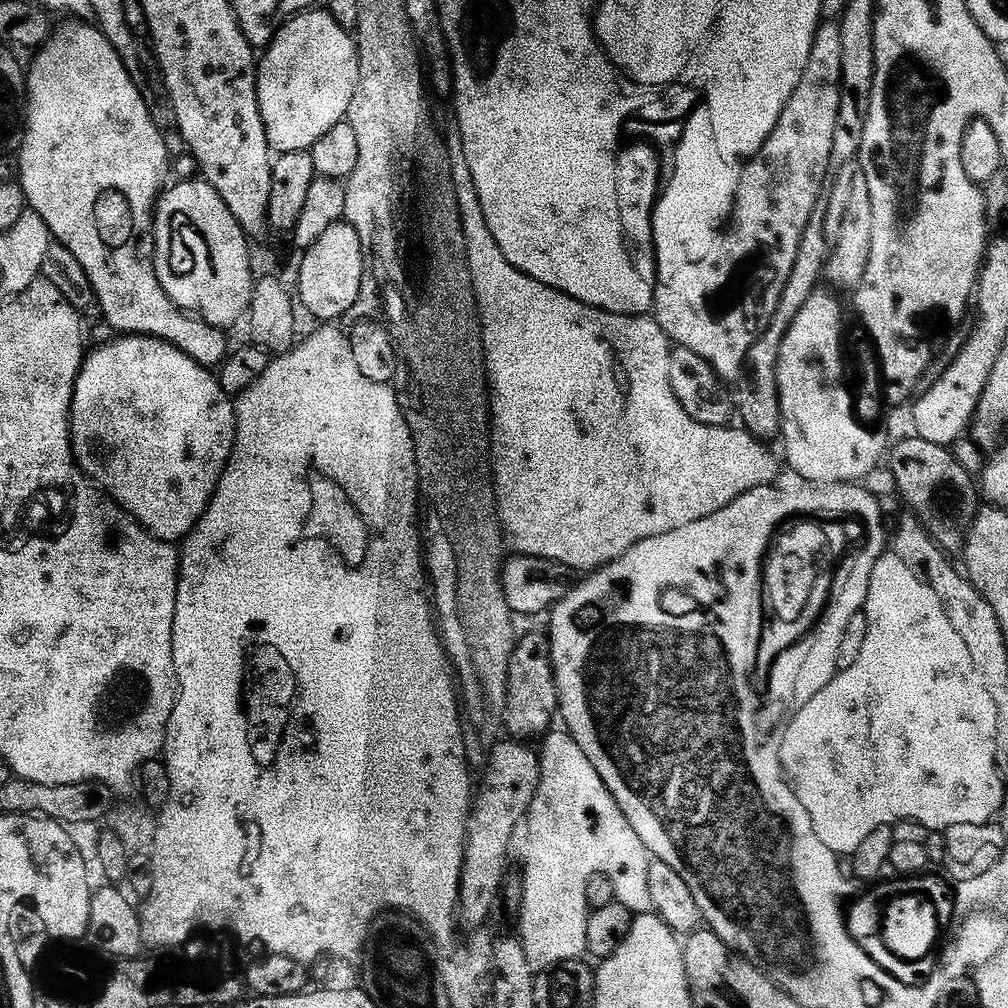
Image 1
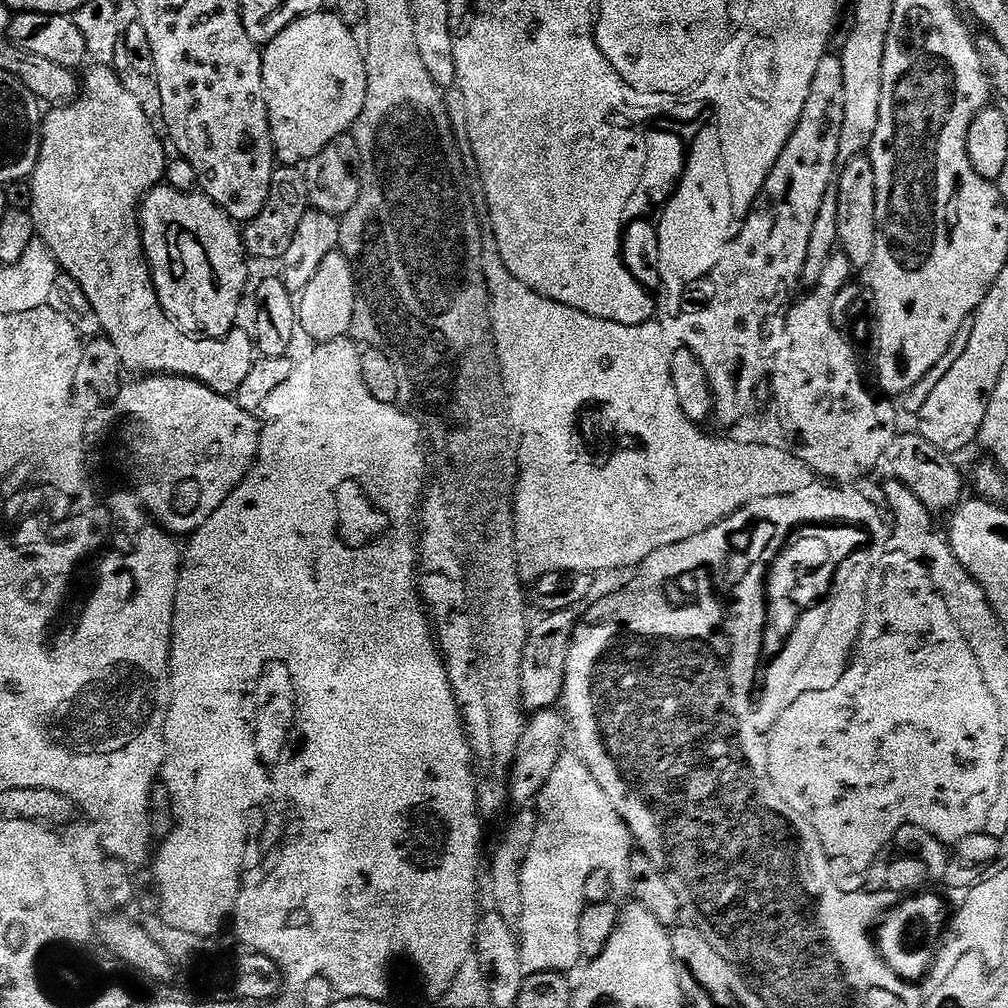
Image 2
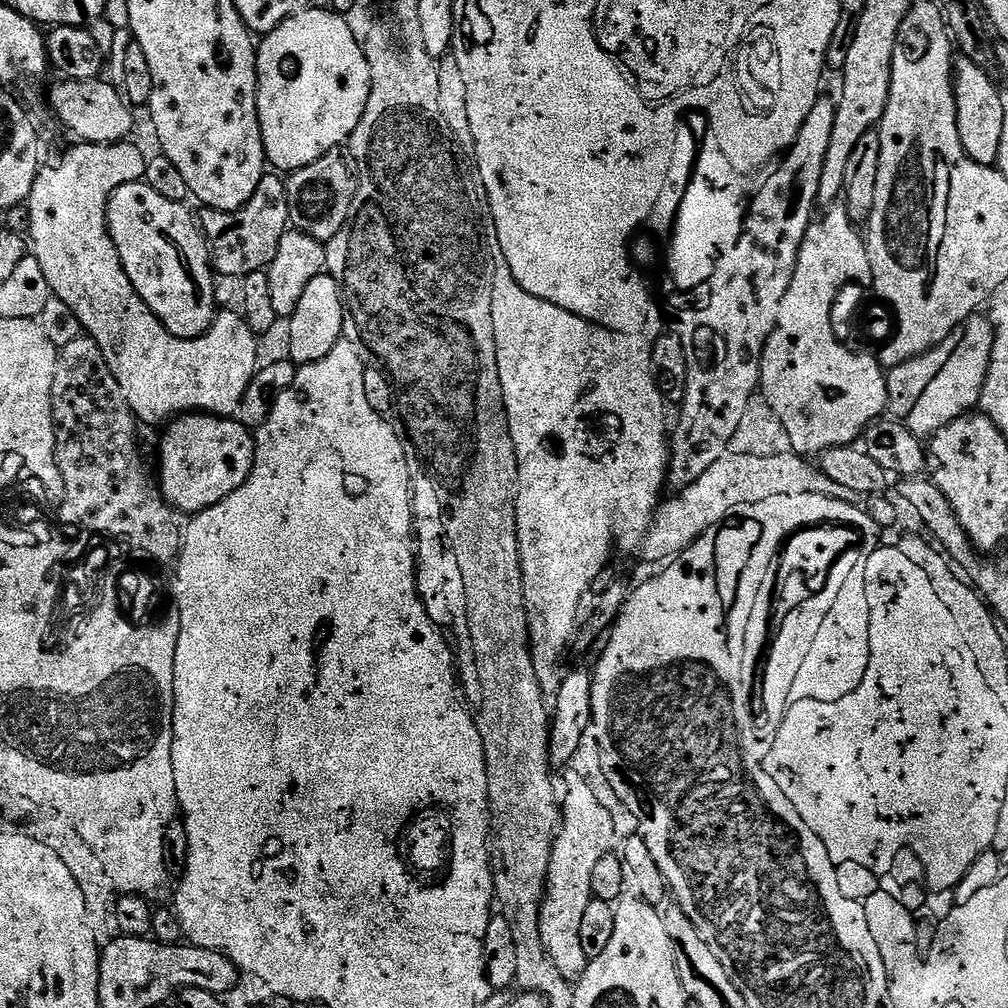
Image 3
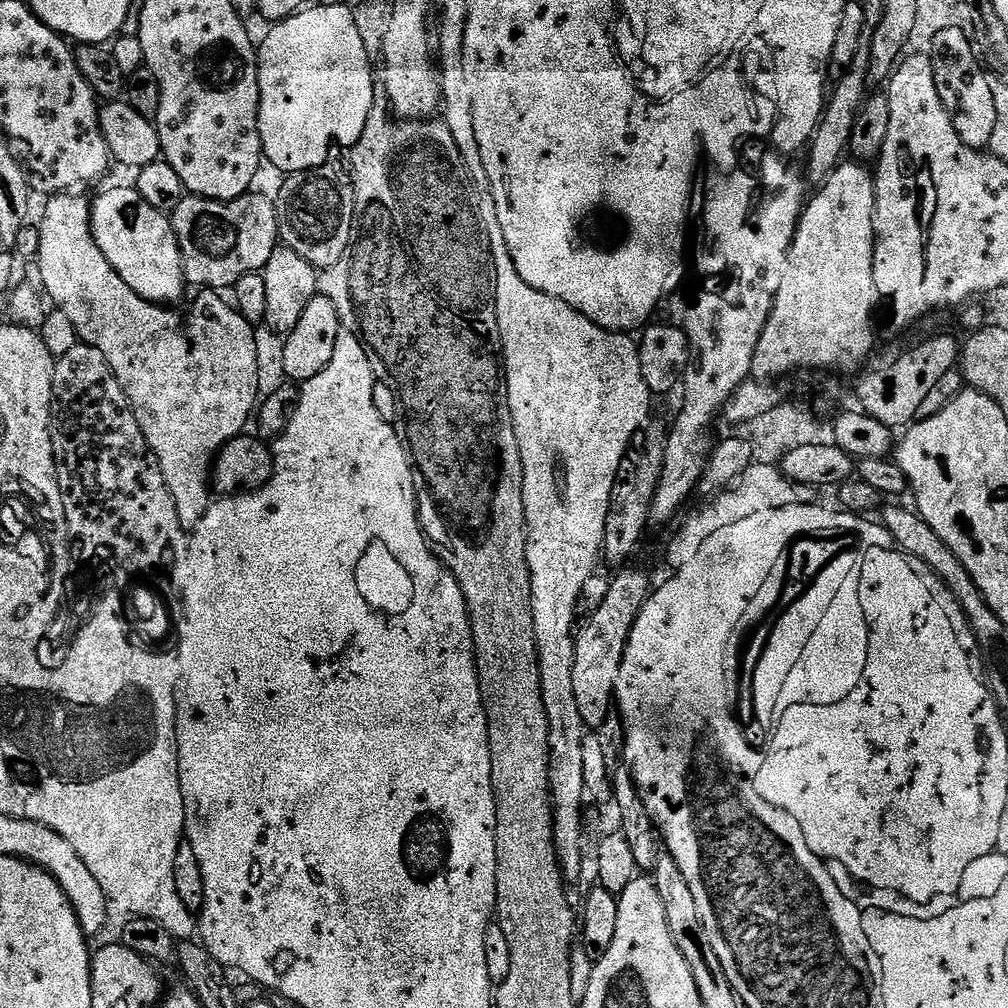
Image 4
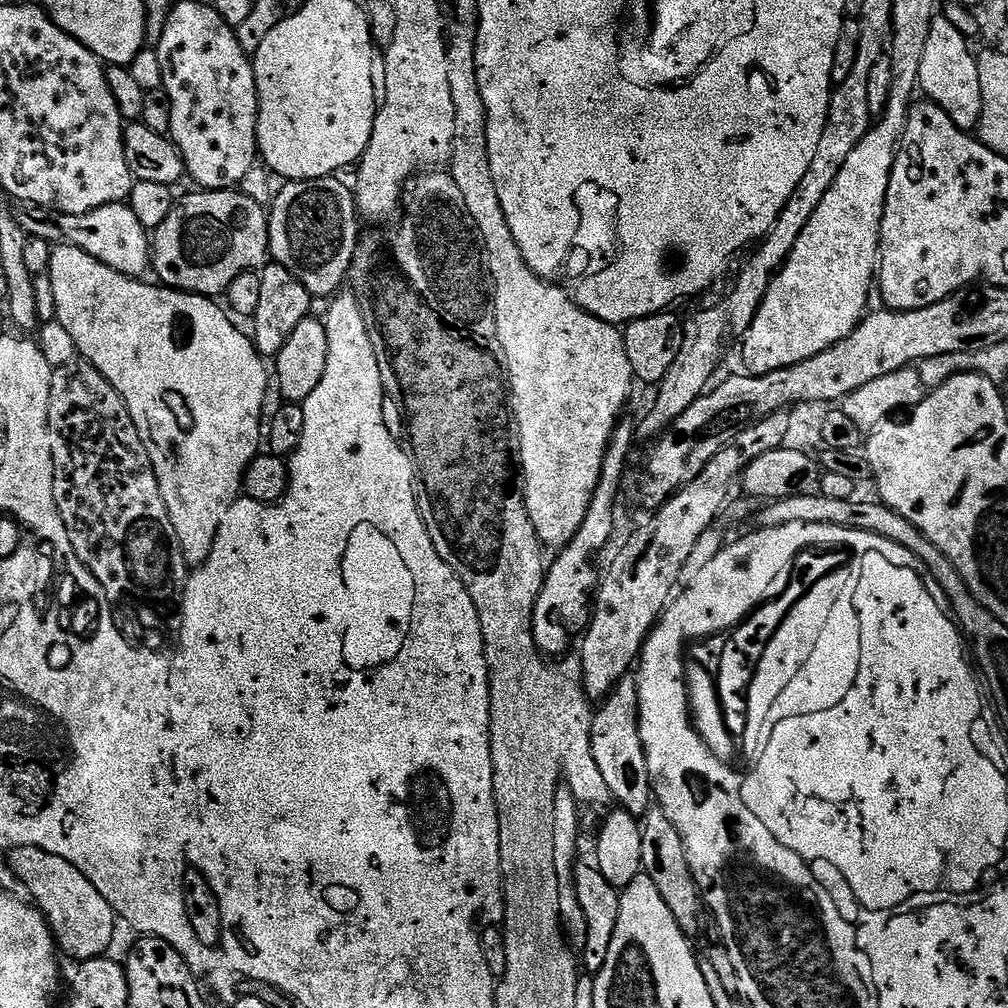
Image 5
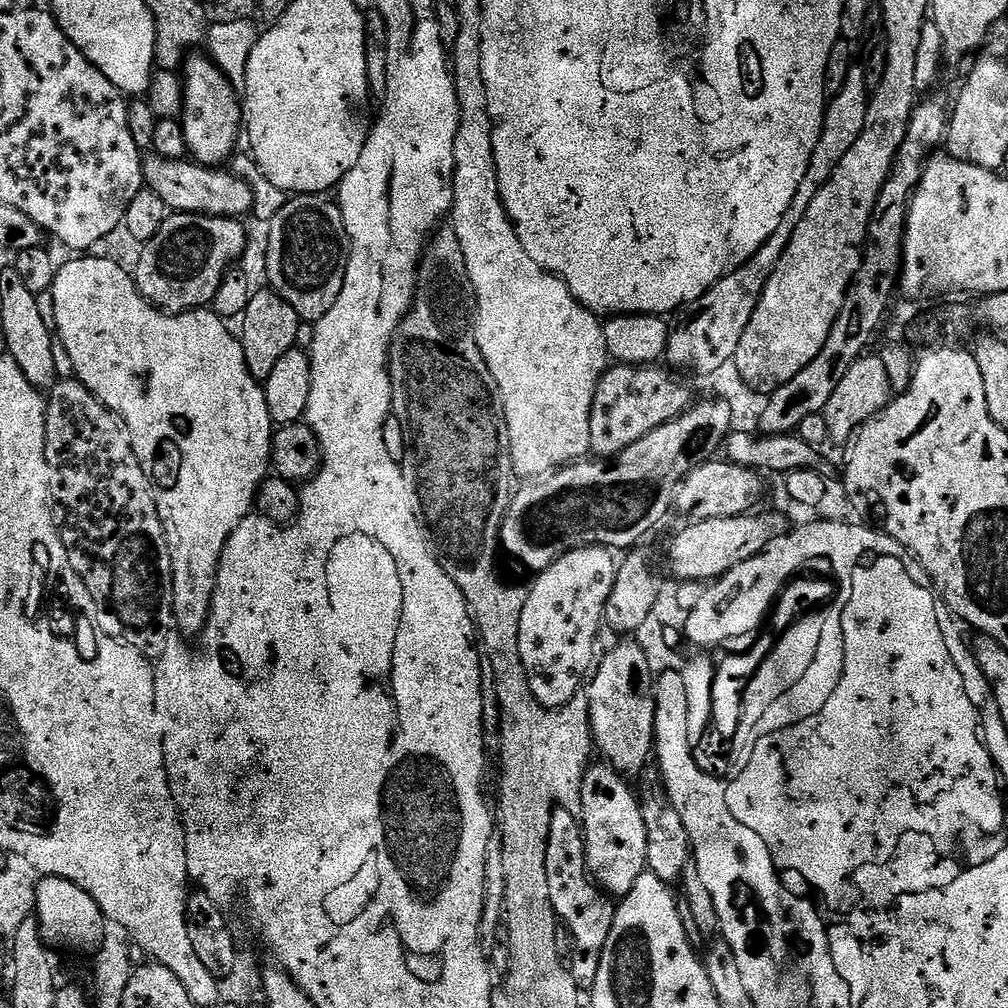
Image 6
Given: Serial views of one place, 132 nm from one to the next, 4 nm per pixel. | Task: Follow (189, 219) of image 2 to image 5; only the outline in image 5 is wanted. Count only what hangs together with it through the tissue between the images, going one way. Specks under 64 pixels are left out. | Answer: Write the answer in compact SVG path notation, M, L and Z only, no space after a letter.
M127 203L107 204L81 216L70 216L67 217L66 223L68 232L72 235L69 236L71 243L96 260L101 260L114 271L133 278L143 277L143 272L149 271L152 262L150 232L144 228L133 208Z

